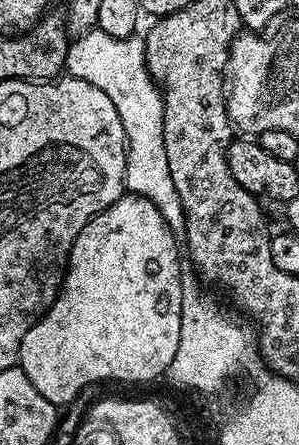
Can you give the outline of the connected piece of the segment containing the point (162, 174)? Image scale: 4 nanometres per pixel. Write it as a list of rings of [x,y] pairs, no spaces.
[[[93,28],[74,38],[73,47],[67,51],[67,65],[76,65],[77,75],[105,91],[121,115],[123,130],[127,136],[127,176],[125,185],[134,196],[148,197],[161,211],[163,222],[173,231],[184,228],[183,208],[169,175],[169,159],[165,159],[165,135],[163,134],[163,94],[147,74],[144,38],[136,35],[120,39],[105,35],[105,31]]]

